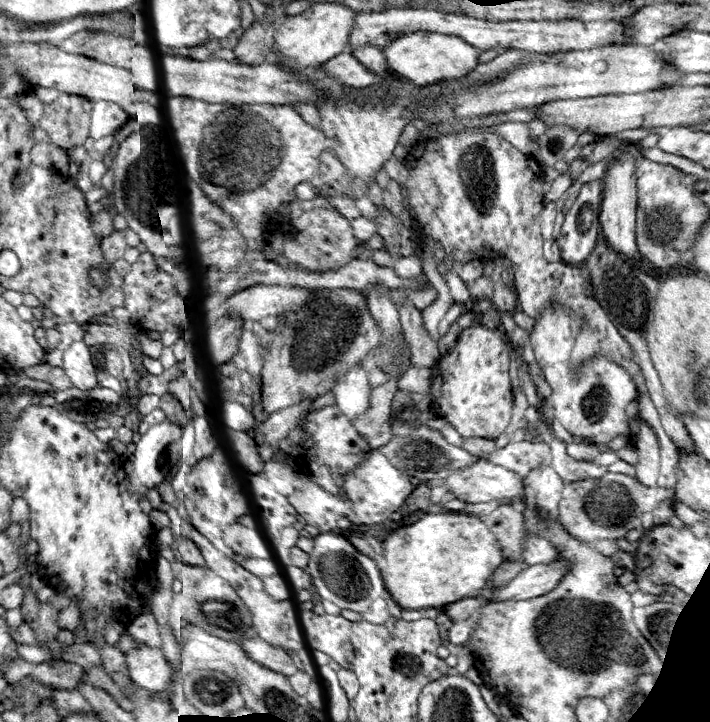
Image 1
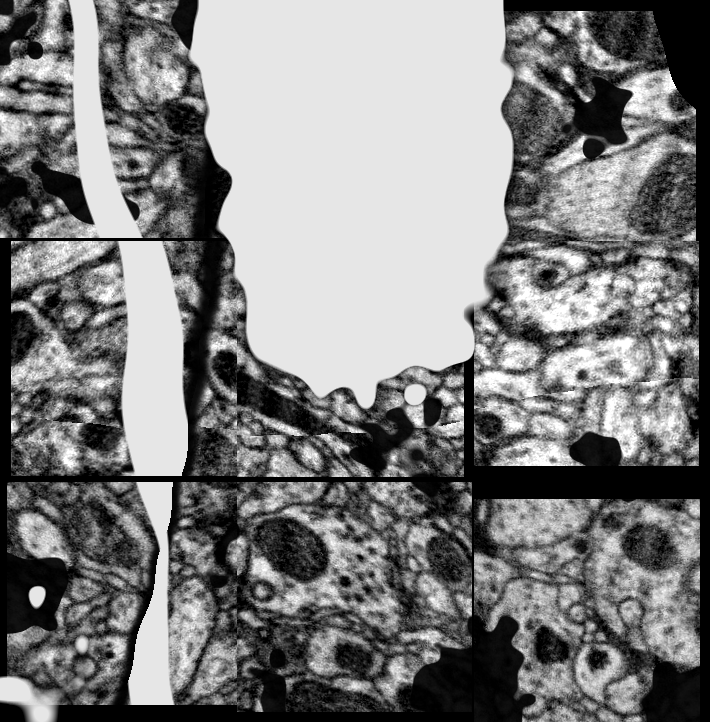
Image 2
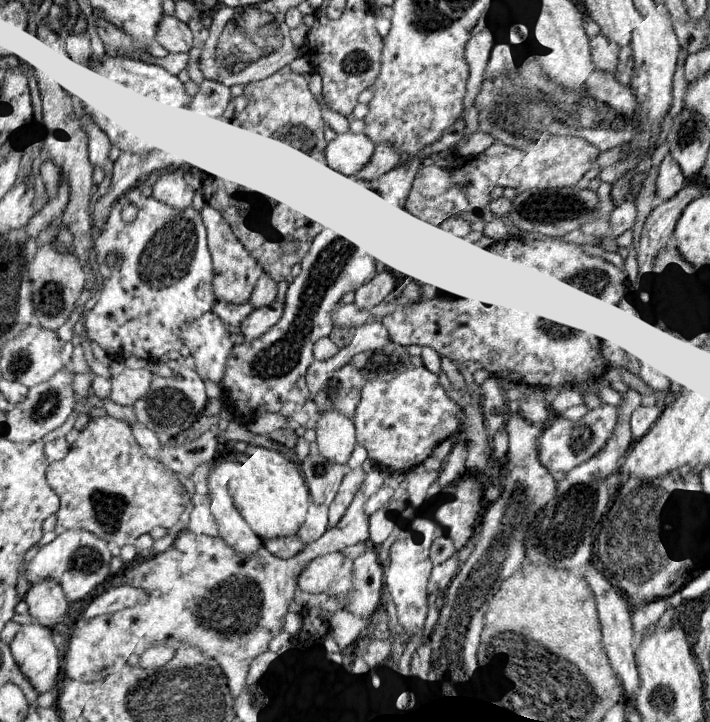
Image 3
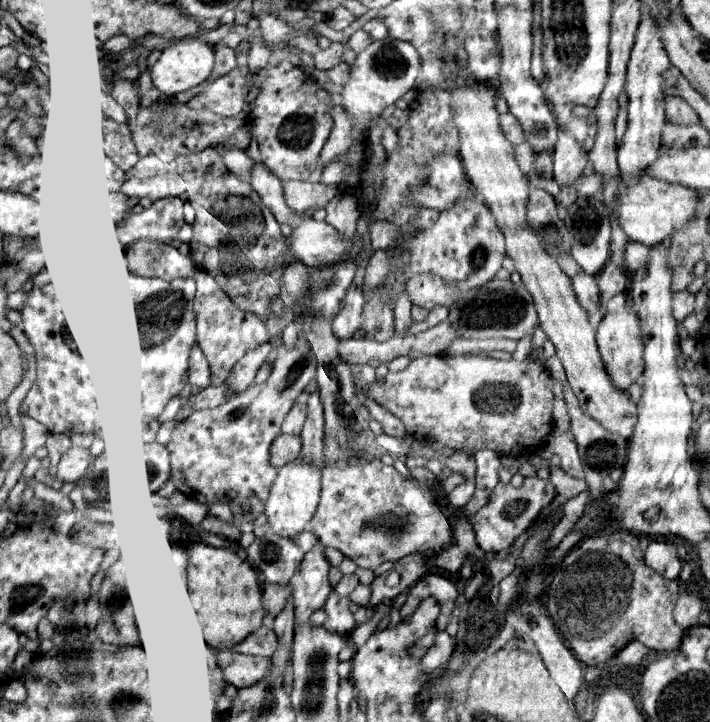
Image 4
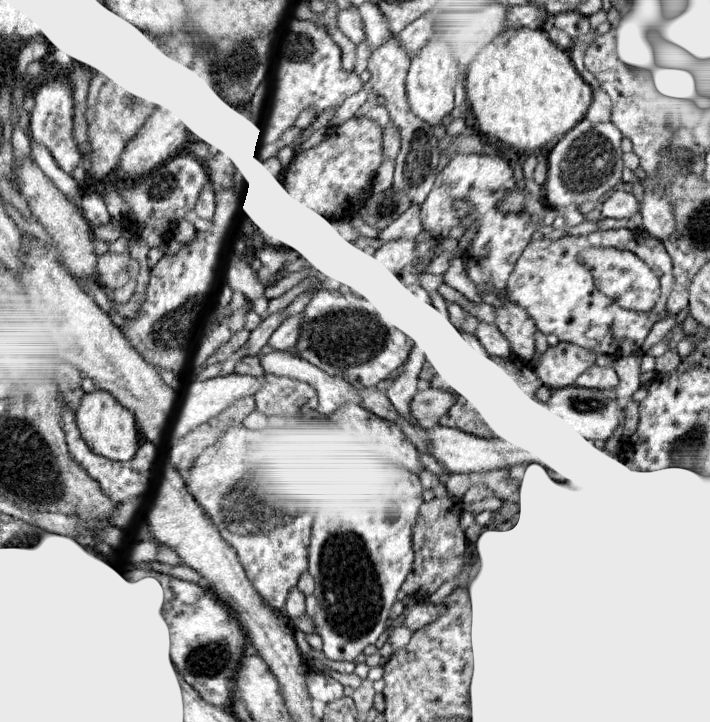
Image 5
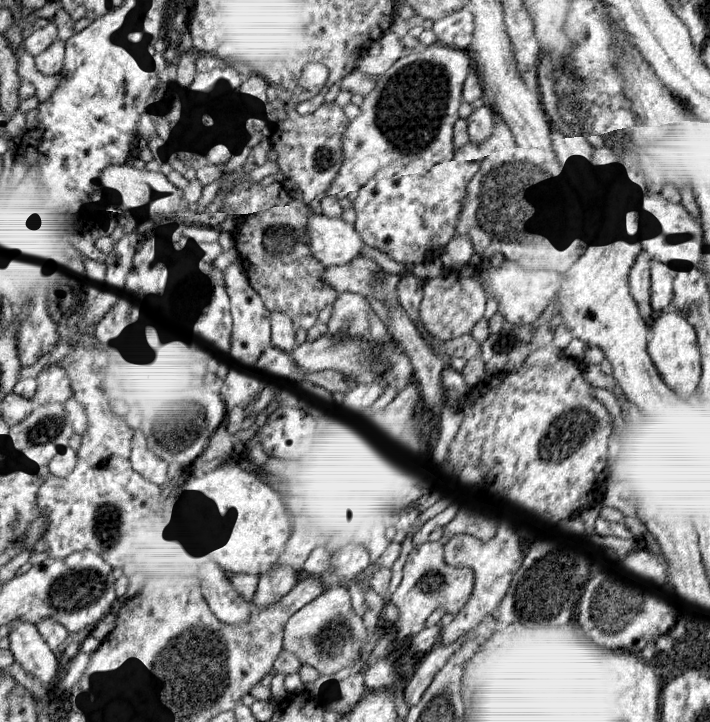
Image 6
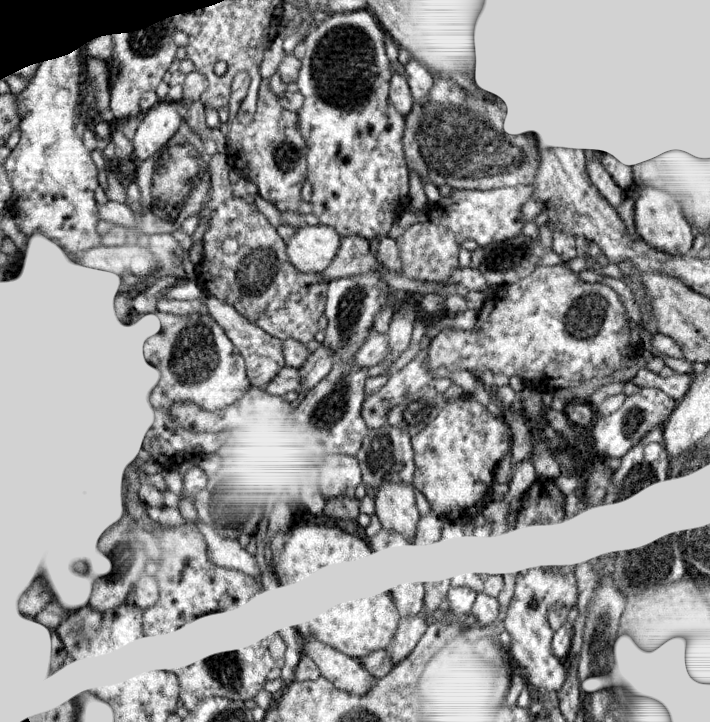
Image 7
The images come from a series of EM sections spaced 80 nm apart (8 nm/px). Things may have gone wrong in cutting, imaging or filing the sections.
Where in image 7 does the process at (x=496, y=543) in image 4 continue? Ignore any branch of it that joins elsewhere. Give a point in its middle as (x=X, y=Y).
(x=614, y=434)

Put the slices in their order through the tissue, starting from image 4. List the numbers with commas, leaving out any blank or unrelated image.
4, 2, 3, 7, 6, 1, 5

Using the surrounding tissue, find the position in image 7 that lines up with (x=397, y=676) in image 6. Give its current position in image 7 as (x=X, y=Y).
(x=548, y=689)

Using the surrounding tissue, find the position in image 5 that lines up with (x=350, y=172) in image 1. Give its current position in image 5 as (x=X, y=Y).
(x=211, y=407)

